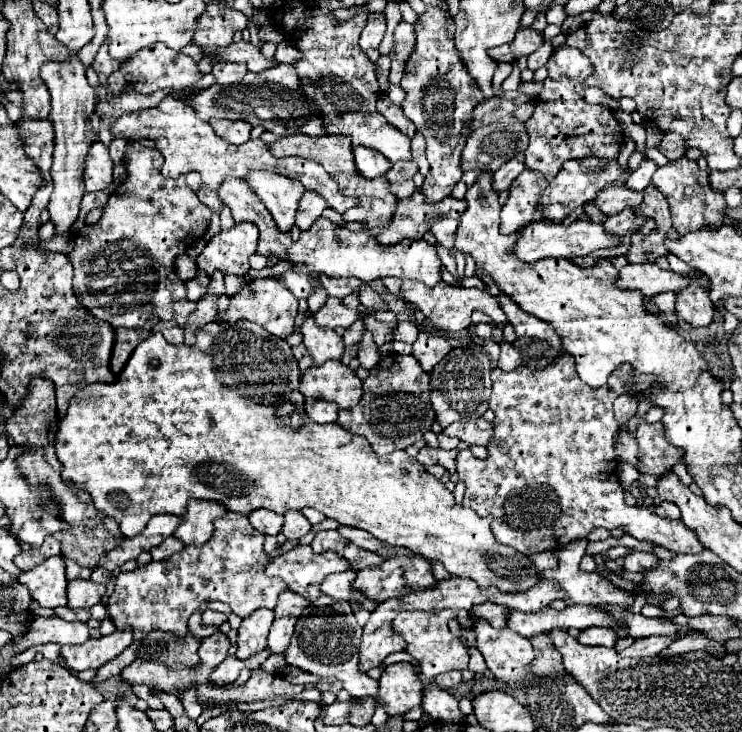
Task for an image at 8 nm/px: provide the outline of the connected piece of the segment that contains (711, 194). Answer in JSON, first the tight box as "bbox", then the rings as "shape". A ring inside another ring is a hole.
{"bbox":[651,158,725,236],"shape":[[[679,158],[675,162],[669,162],[661,168],[657,168],[653,180],[651,180],[651,186],[655,186],[669,202],[669,208],[671,208],[671,218],[673,218],[673,228],[685,236],[689,232],[697,232],[701,228],[711,228],[711,230],[717,230],[725,216],[725,198],[721,192],[715,192],[711,186],[709,186],[709,180],[707,180],[707,174],[703,170],[699,170],[699,166],[687,158]]]}

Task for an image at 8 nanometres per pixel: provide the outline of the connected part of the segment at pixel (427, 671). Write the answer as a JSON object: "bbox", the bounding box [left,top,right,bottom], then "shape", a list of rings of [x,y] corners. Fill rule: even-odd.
{"bbox":[393,610,469,680],"shape":[[[441,610],[441,614],[429,614],[429,612],[401,612],[397,614],[397,618],[393,620],[393,628],[397,630],[397,634],[401,634],[407,642],[407,652],[421,662],[421,670],[423,676],[433,680],[437,674],[443,672],[451,672],[451,670],[465,670],[469,664],[469,654],[467,654],[467,646],[463,644],[461,638],[457,638],[451,628],[449,622],[457,618],[455,610]]]}

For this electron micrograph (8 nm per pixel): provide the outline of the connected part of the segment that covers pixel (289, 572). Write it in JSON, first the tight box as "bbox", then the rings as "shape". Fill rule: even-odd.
{"bbox":[265,546,349,602],"shape":[[[295,546],[293,550],[273,558],[267,564],[265,574],[283,578],[289,590],[301,594],[309,602],[315,602],[321,594],[321,580],[327,574],[341,572],[347,568],[349,562],[345,562],[345,558],[341,558],[339,554],[313,554],[311,546]]]}

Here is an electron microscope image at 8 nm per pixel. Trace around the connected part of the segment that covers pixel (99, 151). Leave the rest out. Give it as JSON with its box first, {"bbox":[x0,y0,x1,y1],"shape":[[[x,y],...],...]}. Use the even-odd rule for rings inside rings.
{"bbox":[85,142,113,192],"shape":[[[95,142],[85,162],[85,190],[99,192],[113,182],[113,160],[103,142]]]}

